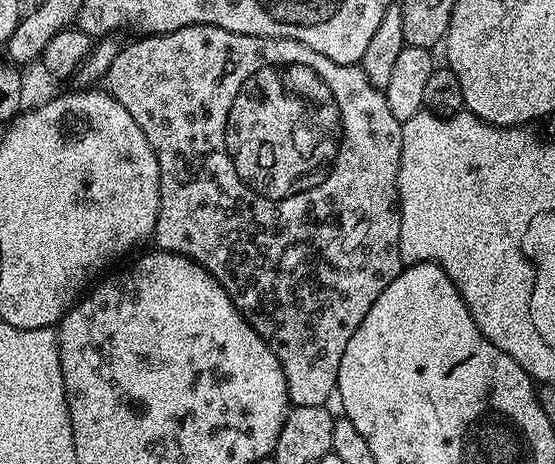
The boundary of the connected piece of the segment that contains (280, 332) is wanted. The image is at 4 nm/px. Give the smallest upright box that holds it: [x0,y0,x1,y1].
[105,24,405,407]

